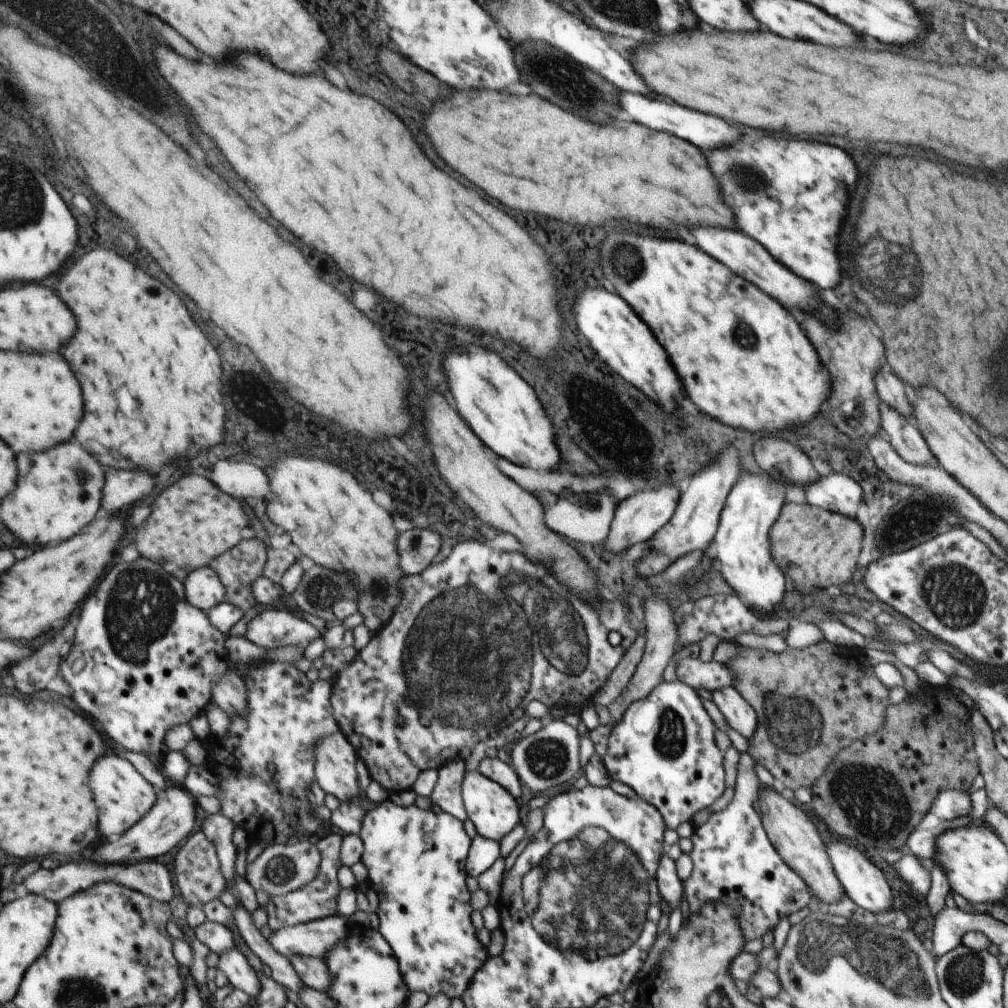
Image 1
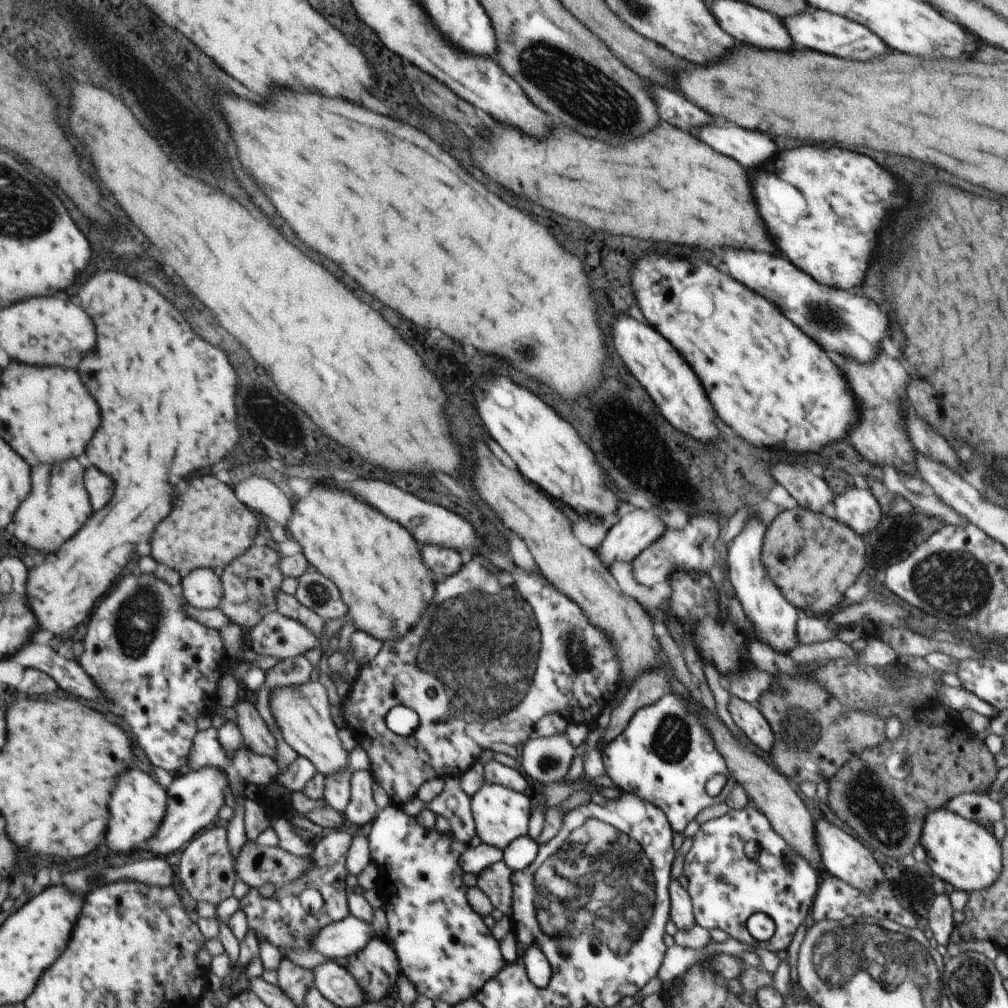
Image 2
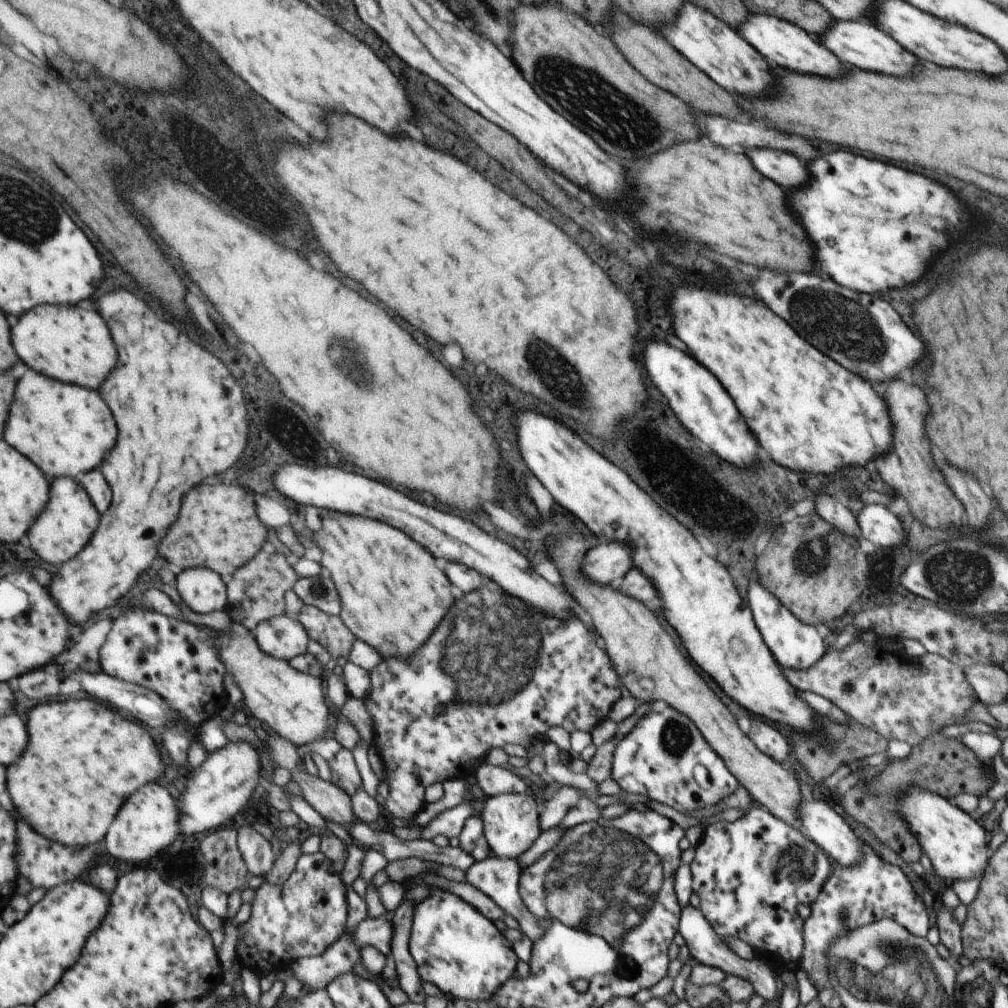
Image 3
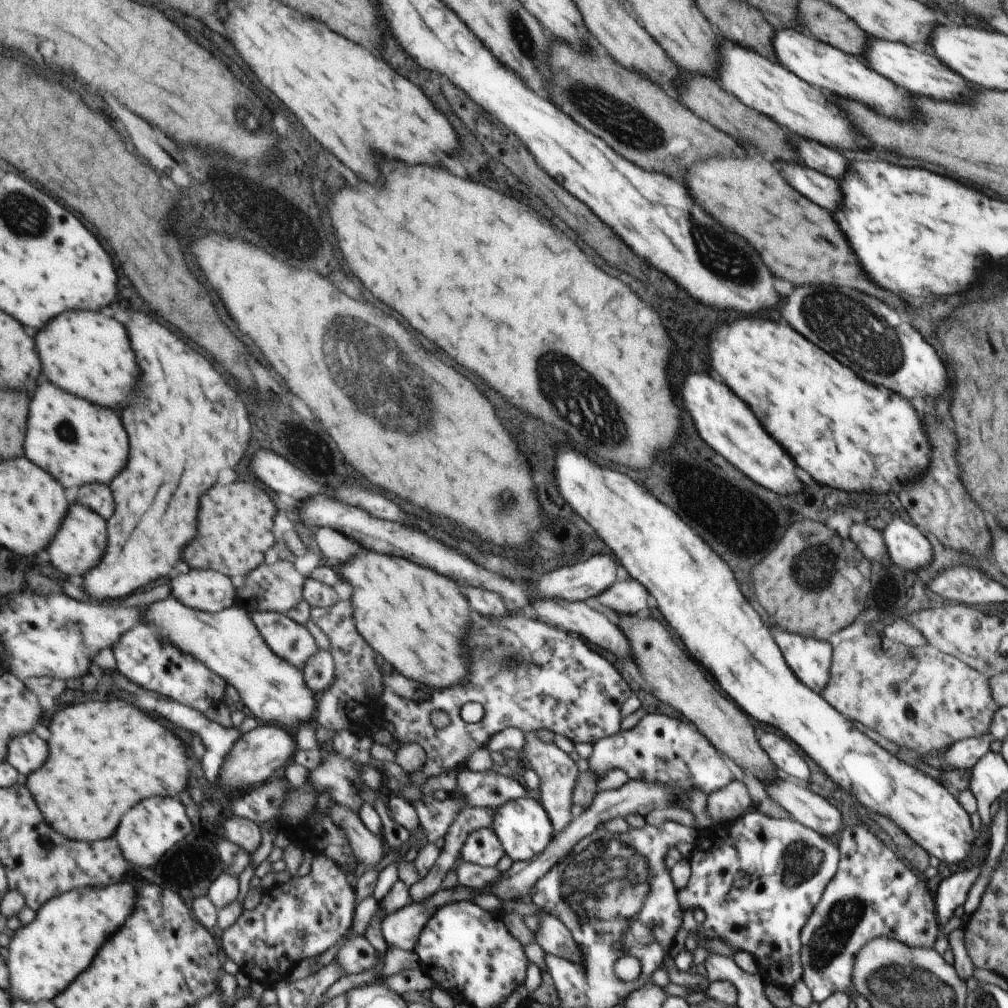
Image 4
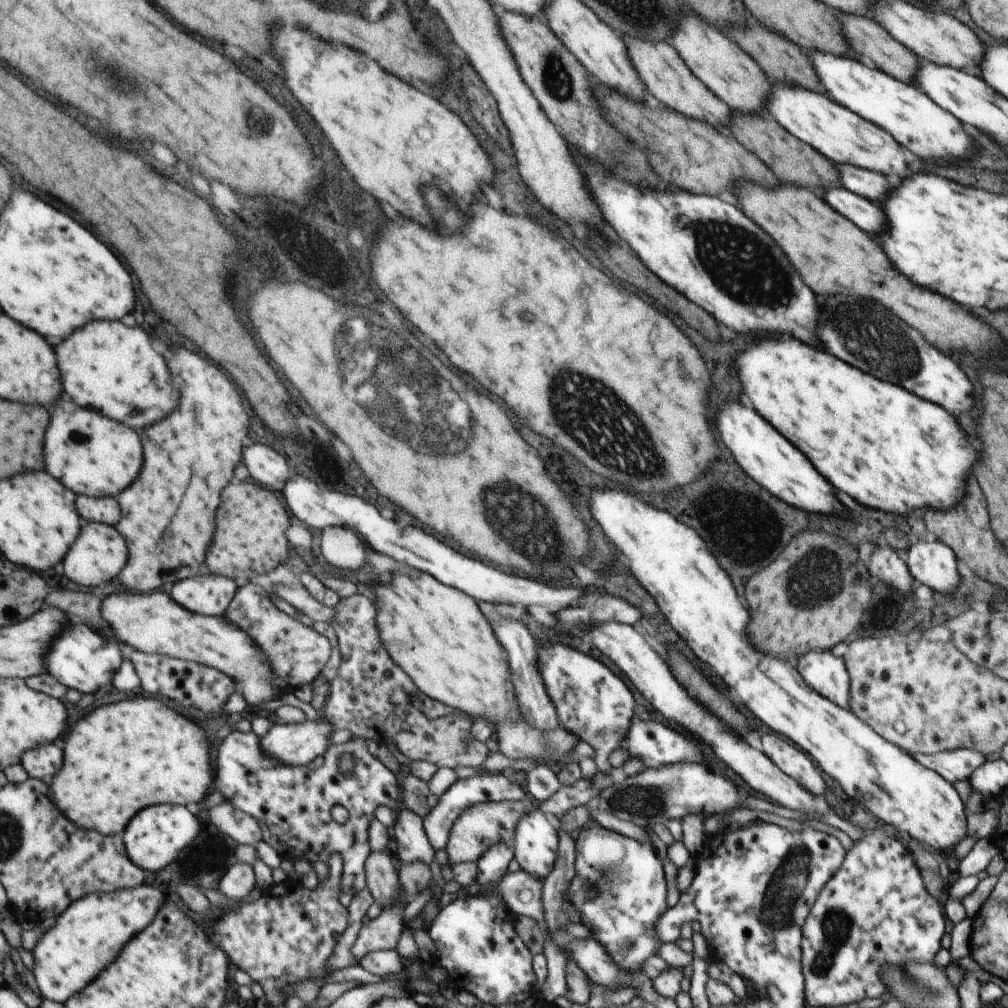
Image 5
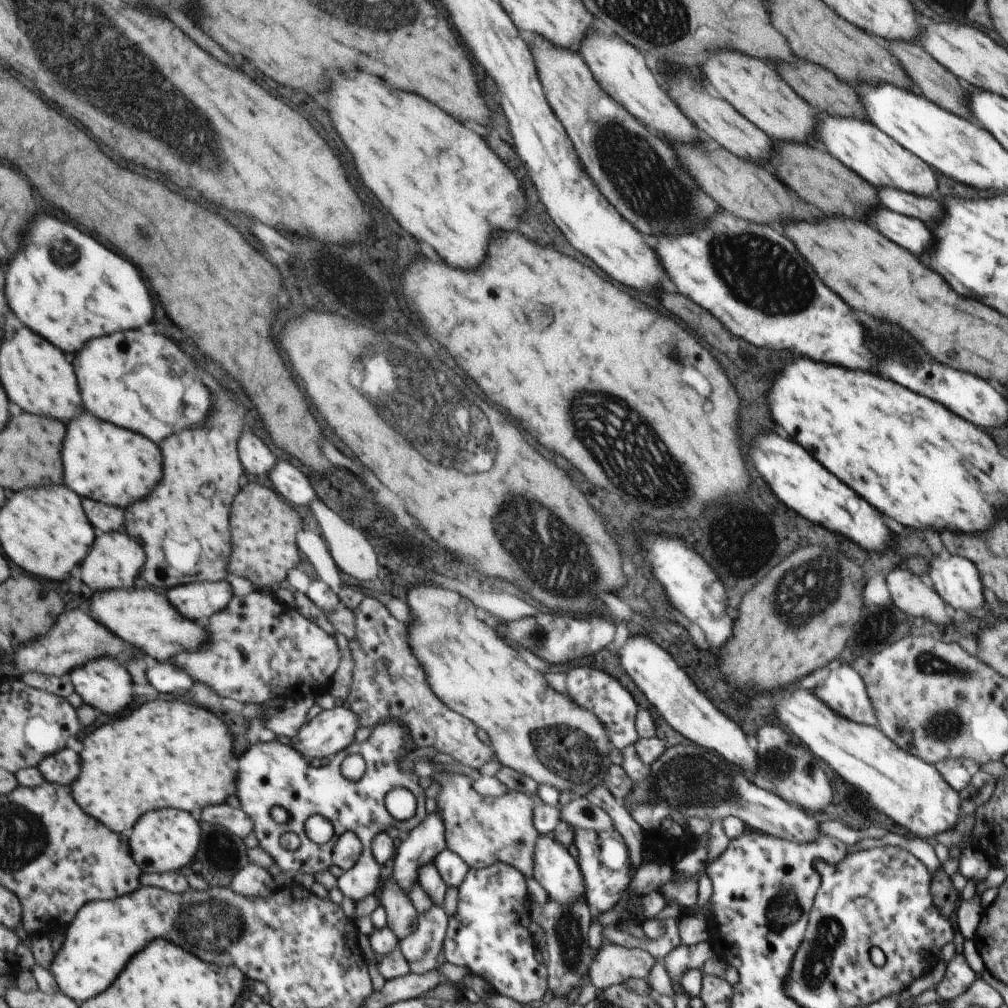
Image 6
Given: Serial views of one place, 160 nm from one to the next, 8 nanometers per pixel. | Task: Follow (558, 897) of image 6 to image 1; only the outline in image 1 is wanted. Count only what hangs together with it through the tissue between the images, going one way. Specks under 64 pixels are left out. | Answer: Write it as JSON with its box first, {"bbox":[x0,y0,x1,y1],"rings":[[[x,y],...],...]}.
{"bbox":[461,770,519,844],"rings":[[[478,770],[463,774],[463,780],[461,780],[461,802],[467,818],[471,820],[476,830],[476,834],[494,840],[495,844],[498,844],[499,840],[511,828],[517,827],[517,822],[519,822],[517,802],[513,802],[509,792],[501,788],[500,784],[489,780],[488,777],[483,776]]]}

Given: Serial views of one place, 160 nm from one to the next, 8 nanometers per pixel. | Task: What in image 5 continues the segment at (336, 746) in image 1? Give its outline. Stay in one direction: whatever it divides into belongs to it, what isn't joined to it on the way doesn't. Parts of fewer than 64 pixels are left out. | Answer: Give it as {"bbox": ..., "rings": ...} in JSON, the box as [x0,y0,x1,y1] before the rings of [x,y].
{"bbox":[103,592,284,707],"rings":[[[131,592],[113,594],[103,602],[103,618],[113,626],[118,638],[131,649],[199,662],[228,674],[236,682],[237,690],[242,692],[250,707],[257,707],[261,702],[269,702],[284,694],[280,690],[280,686],[284,684],[275,678],[268,656],[231,620],[191,612],[173,602],[173,598],[163,592],[153,592],[149,596],[131,596]]]}

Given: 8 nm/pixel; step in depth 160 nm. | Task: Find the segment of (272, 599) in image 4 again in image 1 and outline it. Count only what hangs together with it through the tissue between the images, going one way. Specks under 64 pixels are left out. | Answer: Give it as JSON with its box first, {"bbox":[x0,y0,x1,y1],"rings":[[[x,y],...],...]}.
{"bbox":[211,538,267,612],"rings":[[[258,538],[241,540],[235,548],[227,550],[211,564],[224,581],[226,600],[243,612],[257,606],[253,586],[265,572],[267,548],[267,544]]]}

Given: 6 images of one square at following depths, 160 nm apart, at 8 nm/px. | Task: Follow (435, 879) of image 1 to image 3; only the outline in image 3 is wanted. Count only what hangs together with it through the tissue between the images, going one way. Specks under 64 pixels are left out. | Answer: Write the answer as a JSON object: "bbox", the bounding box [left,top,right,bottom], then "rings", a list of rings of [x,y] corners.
{"bbox":[408,890,515,1000],"rings":[[[432,890],[431,896],[414,904],[412,927],[408,936],[408,951],[413,957],[417,974],[421,980],[435,985],[448,1000],[490,1000],[515,970],[515,954],[511,944],[474,906],[447,891]]]}

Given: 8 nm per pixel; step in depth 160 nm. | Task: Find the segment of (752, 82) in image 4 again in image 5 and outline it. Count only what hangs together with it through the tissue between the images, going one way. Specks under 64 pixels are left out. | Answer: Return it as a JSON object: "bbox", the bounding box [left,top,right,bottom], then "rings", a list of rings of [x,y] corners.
{"bbox":[766,84,907,178],"rings":[[[772,84],[770,96],[773,102],[766,104],[767,114],[771,115],[784,129],[788,129],[799,140],[805,140],[811,148],[817,148],[823,156],[829,156],[829,160],[839,164],[851,164],[857,168],[867,168],[871,172],[879,172],[883,176],[899,176],[905,178],[907,164],[903,160],[903,152],[899,144],[877,126],[869,124],[867,120],[855,116],[847,108],[835,104],[827,96],[803,90],[803,88],[791,88],[788,85]]]}

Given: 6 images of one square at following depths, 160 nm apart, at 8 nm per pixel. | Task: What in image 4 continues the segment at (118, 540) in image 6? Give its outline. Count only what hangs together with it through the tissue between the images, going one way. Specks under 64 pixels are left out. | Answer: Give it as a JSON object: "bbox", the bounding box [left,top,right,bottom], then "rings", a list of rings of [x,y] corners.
{"bbox":[47,502,109,576],"rings":[[[77,502],[70,505],[68,518],[69,520],[65,519],[65,528],[61,528],[61,536],[57,536],[57,540],[53,540],[53,546],[50,545],[47,552],[55,568],[59,568],[61,572],[71,574],[71,576],[83,576],[93,566],[97,566],[105,554],[105,548],[109,544],[107,520]]]}

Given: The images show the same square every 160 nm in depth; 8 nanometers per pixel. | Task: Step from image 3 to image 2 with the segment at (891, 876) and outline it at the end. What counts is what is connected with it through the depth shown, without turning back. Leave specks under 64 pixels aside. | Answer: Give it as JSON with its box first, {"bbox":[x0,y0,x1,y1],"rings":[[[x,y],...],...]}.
{"bbox":[811,874,915,928],"rings":[[[826,874],[825,880],[820,884],[819,892],[816,900],[812,906],[811,923],[822,921],[823,919],[839,920],[846,917],[853,917],[856,920],[865,917],[873,917],[874,919],[889,919],[897,924],[903,925],[907,928],[915,926],[915,916],[907,910],[903,910],[893,894],[891,894],[891,886],[889,882],[881,881],[876,884],[876,887],[866,895],[863,891],[853,888],[850,884],[842,881],[839,877]]]}

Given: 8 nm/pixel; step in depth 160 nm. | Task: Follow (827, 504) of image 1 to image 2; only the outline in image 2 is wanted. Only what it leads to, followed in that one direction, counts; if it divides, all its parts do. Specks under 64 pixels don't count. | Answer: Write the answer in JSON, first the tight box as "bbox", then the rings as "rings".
{"bbox":[832,488,881,535],"rings":[[[846,488],[843,494],[834,495],[832,505],[836,520],[840,521],[841,524],[848,525],[849,528],[861,535],[870,535],[871,530],[875,530],[879,520],[881,520],[880,506],[869,489]]]}

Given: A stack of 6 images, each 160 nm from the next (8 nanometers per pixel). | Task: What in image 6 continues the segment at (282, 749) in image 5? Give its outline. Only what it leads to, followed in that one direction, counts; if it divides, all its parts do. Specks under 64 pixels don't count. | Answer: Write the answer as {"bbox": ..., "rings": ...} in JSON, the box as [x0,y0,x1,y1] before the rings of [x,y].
{"bbox":[289,702,358,758],"rings":[[[339,702],[338,705],[330,710],[321,711],[313,720],[304,723],[301,730],[293,737],[289,737],[293,747],[302,752],[307,758],[334,756],[341,751],[349,748],[354,742],[358,726],[358,716],[353,709]]]}

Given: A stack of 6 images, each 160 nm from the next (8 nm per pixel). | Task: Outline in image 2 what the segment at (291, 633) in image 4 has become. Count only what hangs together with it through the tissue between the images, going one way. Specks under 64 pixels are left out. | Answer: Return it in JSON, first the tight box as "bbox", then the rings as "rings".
{"bbox":[249,610,319,660],"rings":[[[278,610],[269,613],[253,627],[249,638],[252,648],[260,655],[275,657],[277,660],[301,656],[319,643],[312,629]]]}

